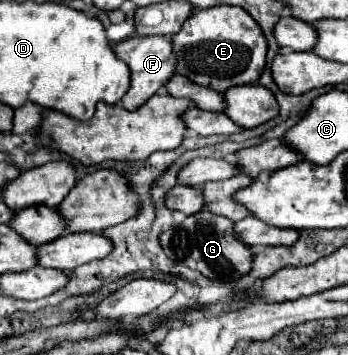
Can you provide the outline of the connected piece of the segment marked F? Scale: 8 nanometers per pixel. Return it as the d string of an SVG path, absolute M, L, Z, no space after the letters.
M132 35L132 37L116 43L114 51L122 61L128 63L128 67L132 71L130 91L122 99L122 107L128 111L136 111L140 105L144 105L176 73L176 53L172 53L172 39L170 37L164 37L164 35L152 35L152 37Z

